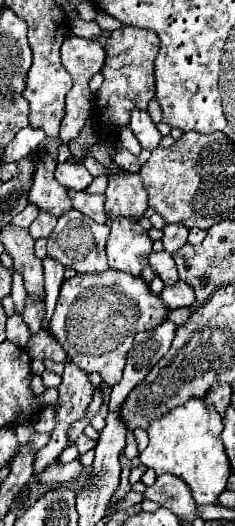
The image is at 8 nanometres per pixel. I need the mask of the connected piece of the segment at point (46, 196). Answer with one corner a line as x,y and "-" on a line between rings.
45,154
37,156
35,162
37,166
33,176
33,186
29,192
29,202
33,202
39,210
59,218
59,214
65,214
65,210
71,208
71,202
65,186
61,186
53,176
55,160
49,154

